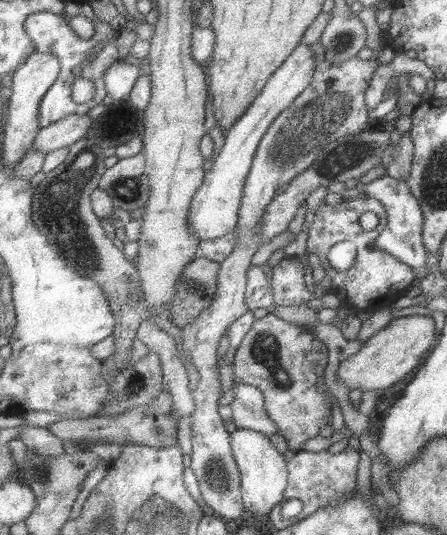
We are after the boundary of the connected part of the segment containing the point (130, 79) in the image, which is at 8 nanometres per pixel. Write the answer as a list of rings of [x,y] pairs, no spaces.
[[[123,60],[116,61],[110,69],[106,69],[106,85],[108,88],[108,95],[112,99],[125,99],[130,96],[135,83],[138,83],[142,75],[142,70],[136,65],[130,65]]]

